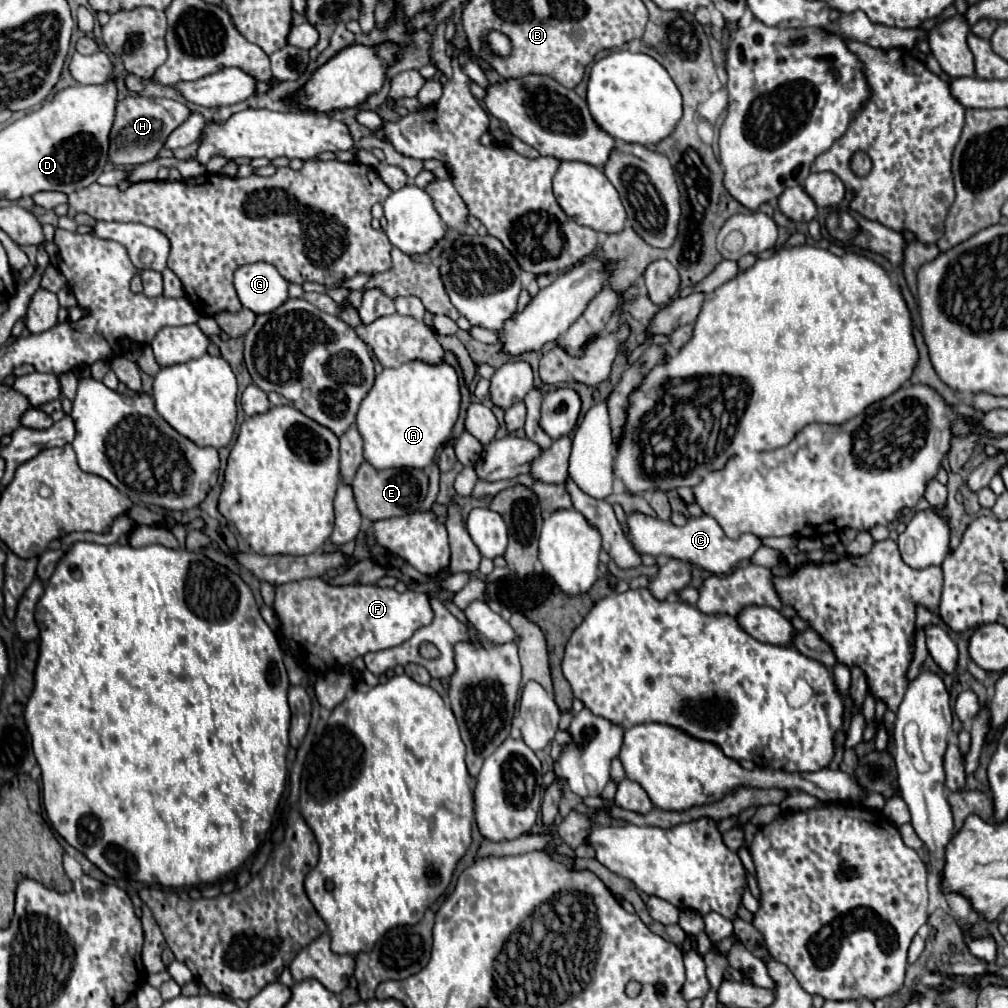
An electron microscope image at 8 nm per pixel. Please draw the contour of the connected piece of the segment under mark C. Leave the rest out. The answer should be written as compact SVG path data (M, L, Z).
M631 512L627 516L629 524L629 540L635 546L637 552L649 554L649 556L671 556L679 560L689 560L695 566L705 568L711 574L727 574L731 568L741 562L749 560L755 550L761 546L761 538L755 534L743 534L739 540L731 540L725 536L723 528L717 524L715 518L711 516L701 516L701 518L689 518L685 526L673 526L671 522L663 522L659 518L649 518L639 512Z

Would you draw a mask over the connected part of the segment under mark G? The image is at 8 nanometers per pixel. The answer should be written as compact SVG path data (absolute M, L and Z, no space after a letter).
M267 262L245 264L235 272L235 290L243 308L267 314L279 308L287 296L289 282Z

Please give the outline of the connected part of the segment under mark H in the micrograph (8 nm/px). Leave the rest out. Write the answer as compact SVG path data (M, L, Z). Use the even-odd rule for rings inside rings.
M127 96L117 104L115 122L109 134L109 162L115 166L137 166L151 162L159 156L165 146L167 136L187 120L191 110L181 102L167 98L147 98L147 96Z

